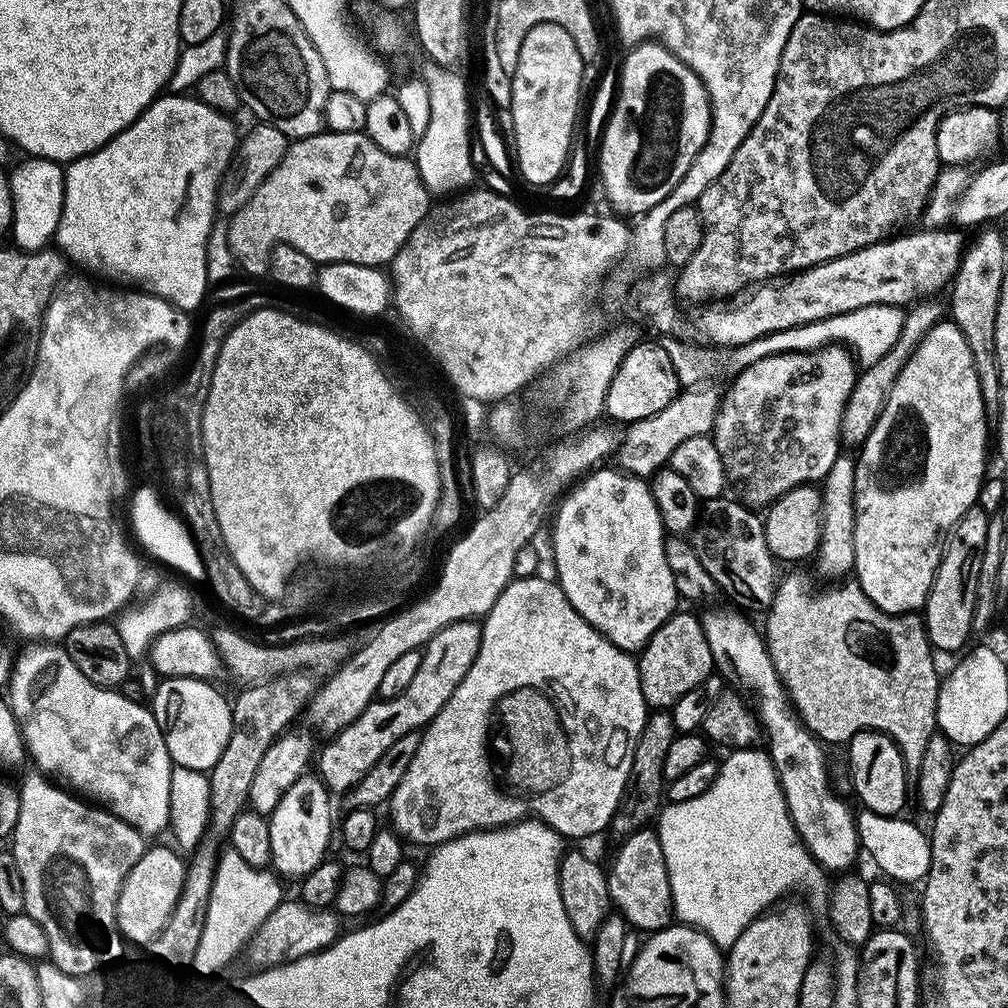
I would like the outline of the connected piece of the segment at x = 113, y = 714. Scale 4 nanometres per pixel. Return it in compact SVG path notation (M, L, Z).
M32 642L27 647L14 660L10 703L30 760L40 767L37 769L41 773L63 782L69 789L88 798L97 796L105 800L100 802L146 838L152 838L159 832L167 833L171 822L171 774L174 765L153 709L124 698L119 690L99 688L90 682L90 678L74 666L74 658L70 658L67 647L59 643Z

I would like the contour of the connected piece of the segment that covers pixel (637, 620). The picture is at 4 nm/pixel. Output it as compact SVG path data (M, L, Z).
M615 467L607 468L585 475L581 479L584 481L561 502L556 512L556 525L552 528L555 575L574 610L578 610L578 614L582 614L590 626L610 638L610 642L614 642L614 646L622 651L639 654L644 651L650 638L662 630L664 623L676 615L676 603L680 604L682 599L667 562L666 531L651 483Z

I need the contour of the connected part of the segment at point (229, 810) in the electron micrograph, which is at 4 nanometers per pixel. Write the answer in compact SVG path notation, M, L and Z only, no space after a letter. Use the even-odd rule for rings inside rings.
M301 670L266 680L262 684L253 684L243 689L244 693L235 698L233 707L233 737L222 754L221 760L210 772L213 782L212 821L210 832L214 836L227 837L234 822L249 805L250 786L254 786L254 777L258 775L258 766L266 758L266 750L298 716L299 712L309 707L313 696L318 691L318 680L313 673Z

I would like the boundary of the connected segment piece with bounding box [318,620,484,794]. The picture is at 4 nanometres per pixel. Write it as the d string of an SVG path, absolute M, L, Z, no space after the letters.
M462 620L442 630L423 649L422 666L418 666L418 675L414 682L410 682L410 686L406 686L404 693L395 696L391 702L373 702L364 711L362 718L358 718L329 739L332 741L325 746L324 753L322 748L318 756L318 775L329 792L351 792L382 760L390 746L394 746L394 742L406 738L406 734L411 732L427 729L434 722L434 718L442 714L446 702L454 698L454 690L458 690L458 686L466 682L466 674L470 674L470 666L474 666L478 658L483 637L484 629L476 620Z

